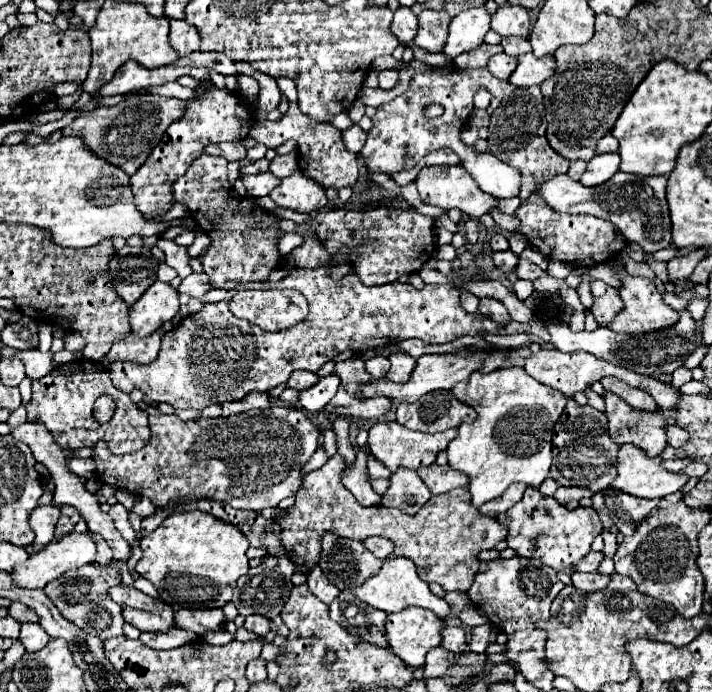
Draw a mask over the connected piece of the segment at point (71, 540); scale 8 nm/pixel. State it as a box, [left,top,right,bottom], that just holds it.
[12,533,96,589]

